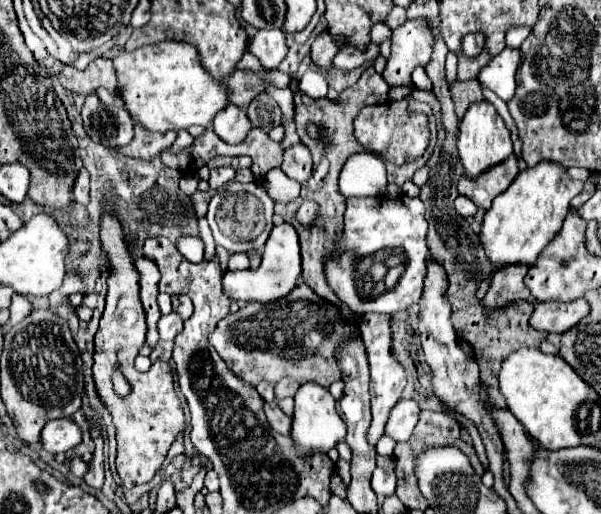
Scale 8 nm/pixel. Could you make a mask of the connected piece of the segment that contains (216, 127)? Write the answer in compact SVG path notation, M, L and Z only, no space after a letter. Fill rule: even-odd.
M228 104L226 108L222 108L212 120L212 130L228 144L240 144L250 132L250 128L252 124L246 112L234 104Z

